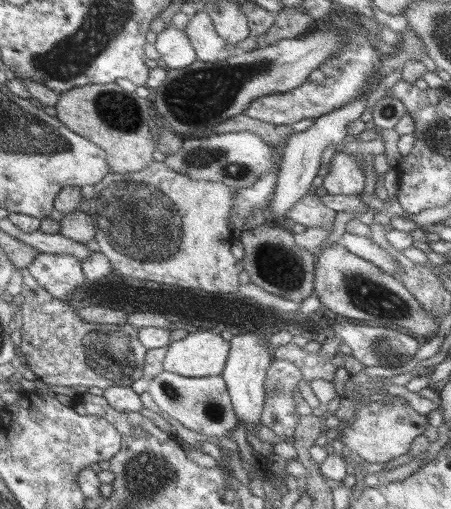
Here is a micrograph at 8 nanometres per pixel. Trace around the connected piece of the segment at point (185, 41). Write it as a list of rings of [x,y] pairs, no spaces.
[[[171,24],[157,34],[154,46],[160,60],[170,69],[180,70],[197,61],[194,47],[187,34]]]

